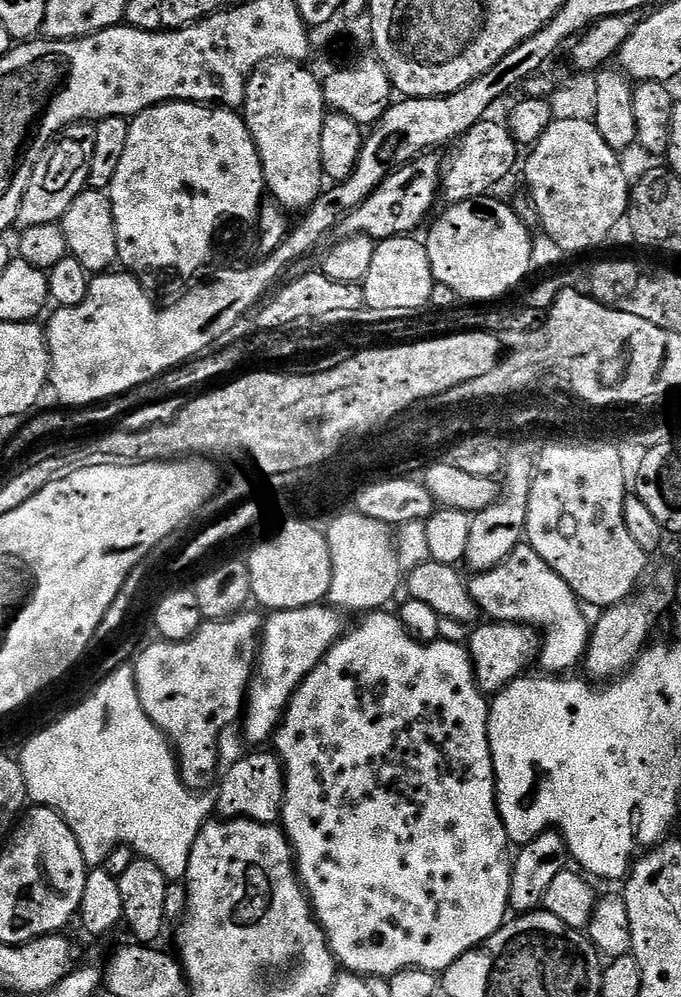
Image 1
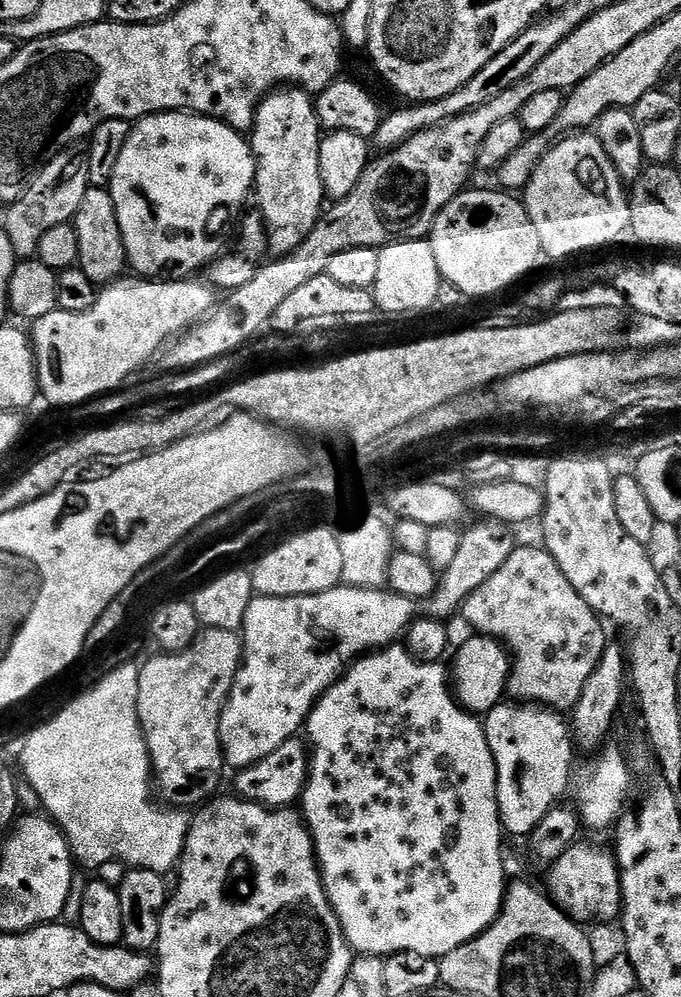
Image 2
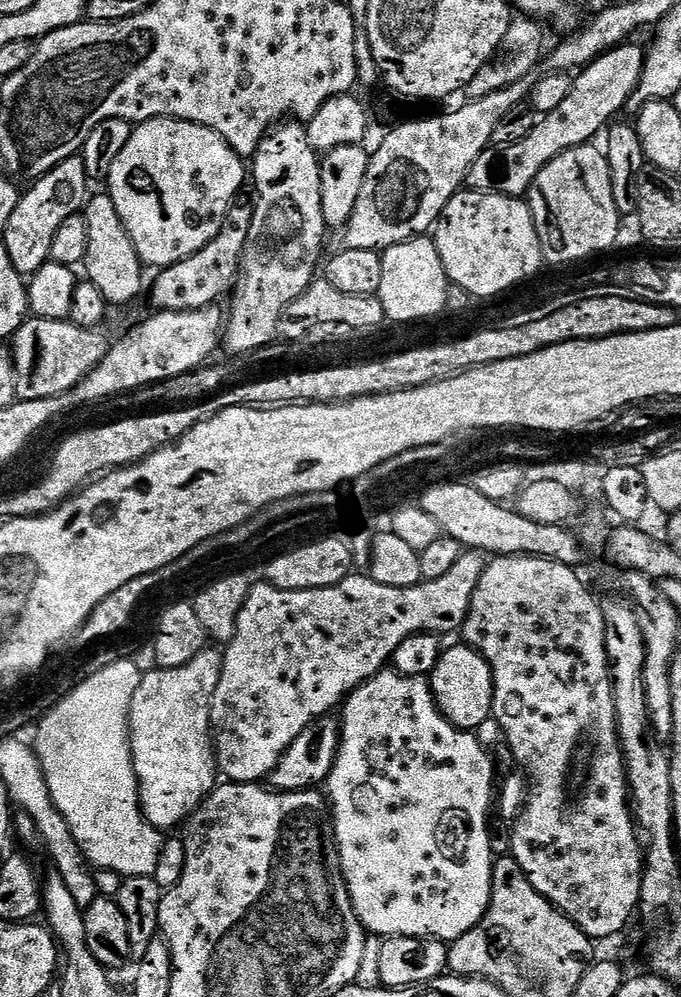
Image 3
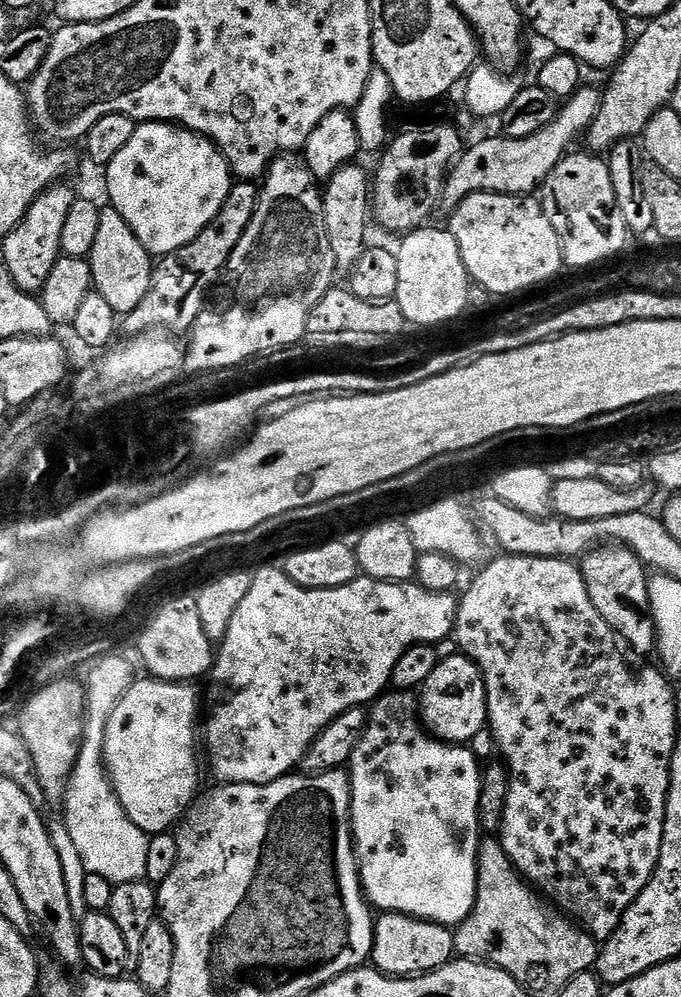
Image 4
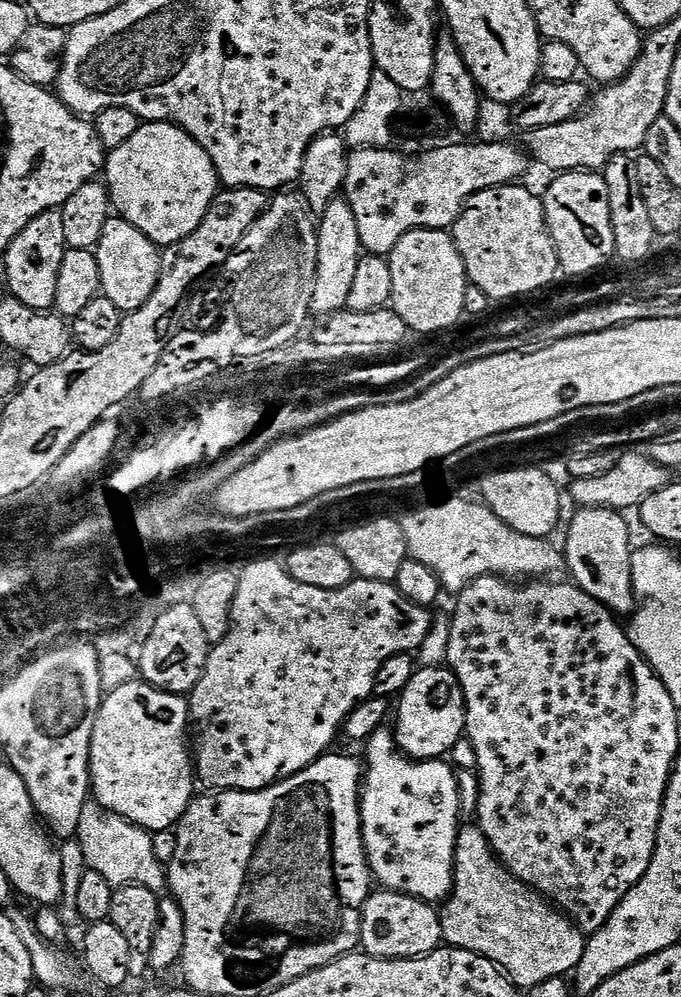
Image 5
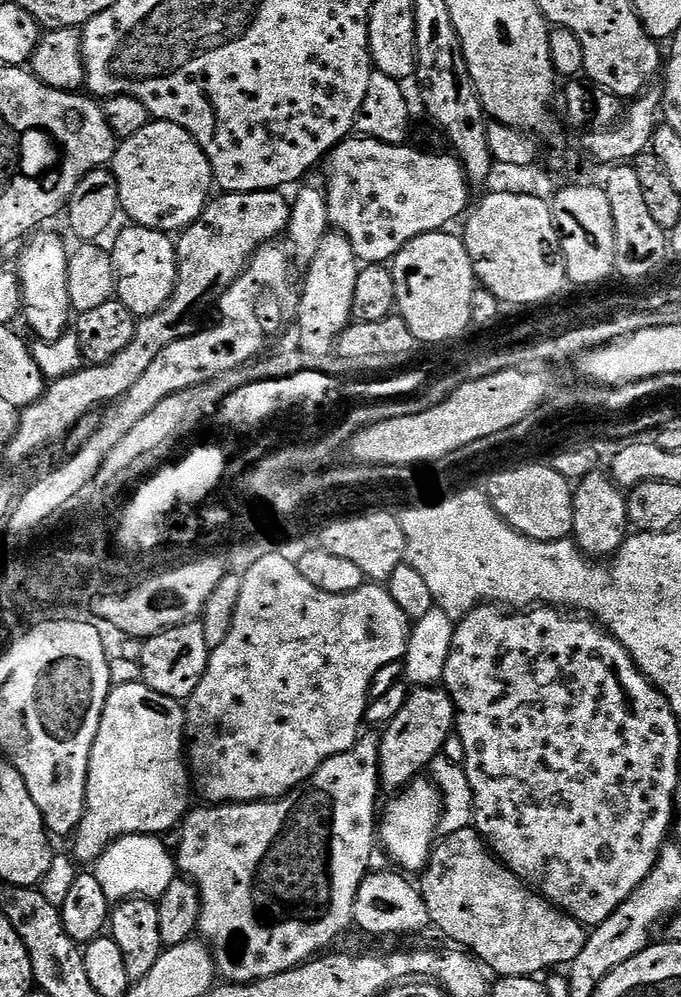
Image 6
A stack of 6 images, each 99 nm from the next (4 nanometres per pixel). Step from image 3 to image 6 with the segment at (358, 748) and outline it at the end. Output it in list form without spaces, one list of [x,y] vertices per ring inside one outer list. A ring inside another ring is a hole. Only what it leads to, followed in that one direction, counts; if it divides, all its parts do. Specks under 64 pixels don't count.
[[[417,778],[407,788],[395,793],[388,805],[383,805],[382,815],[378,820],[378,840],[388,851],[397,869],[405,873],[423,873],[428,867],[428,860],[438,840],[438,829],[442,815],[442,797],[440,789],[431,779]]]

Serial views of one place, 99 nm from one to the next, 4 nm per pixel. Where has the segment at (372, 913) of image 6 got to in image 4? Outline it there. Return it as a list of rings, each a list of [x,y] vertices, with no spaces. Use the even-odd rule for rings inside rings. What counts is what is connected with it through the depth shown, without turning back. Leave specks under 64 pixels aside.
[[[386,912],[375,917],[372,926],[371,963],[386,976],[421,976],[453,959],[456,938],[451,927],[419,920],[406,914]]]

